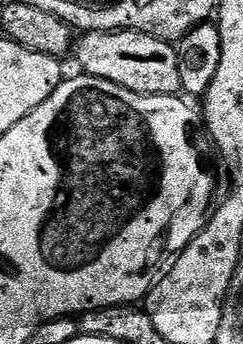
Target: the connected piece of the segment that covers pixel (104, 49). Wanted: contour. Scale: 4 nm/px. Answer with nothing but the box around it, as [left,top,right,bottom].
[75,29,182,97]

